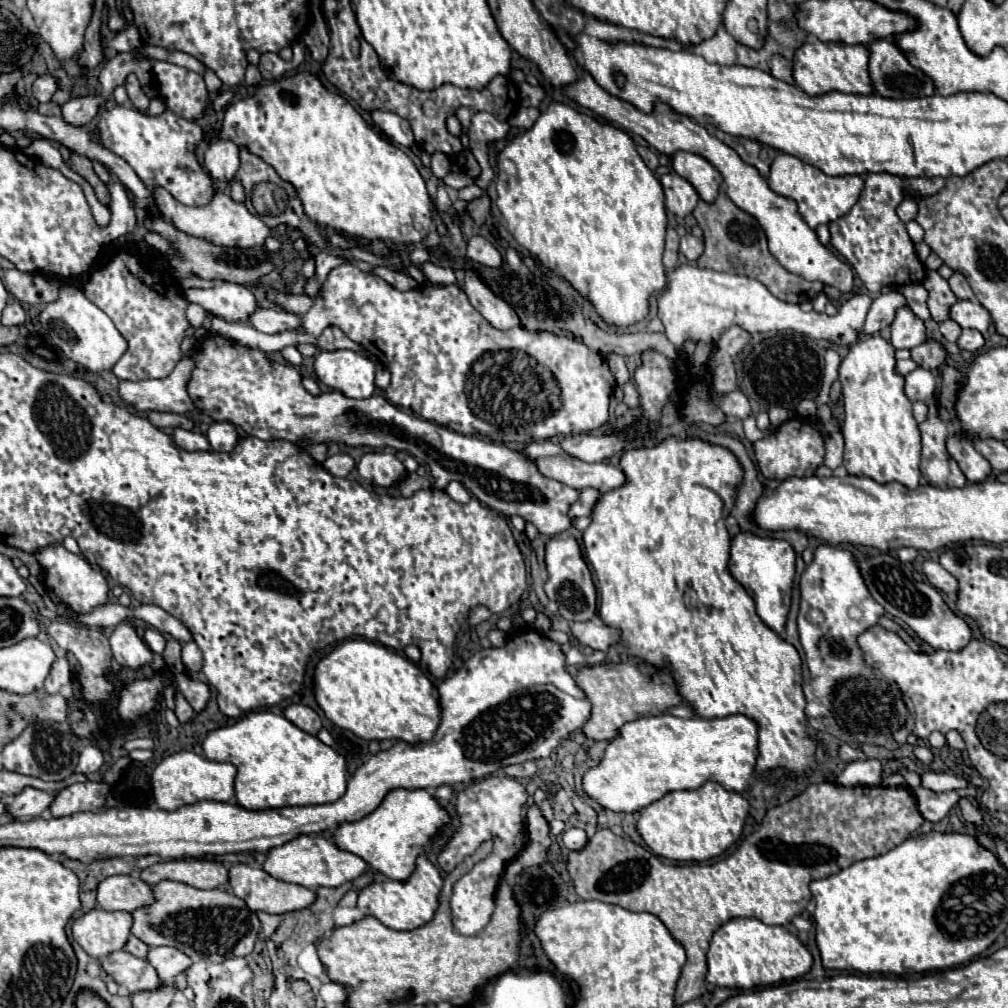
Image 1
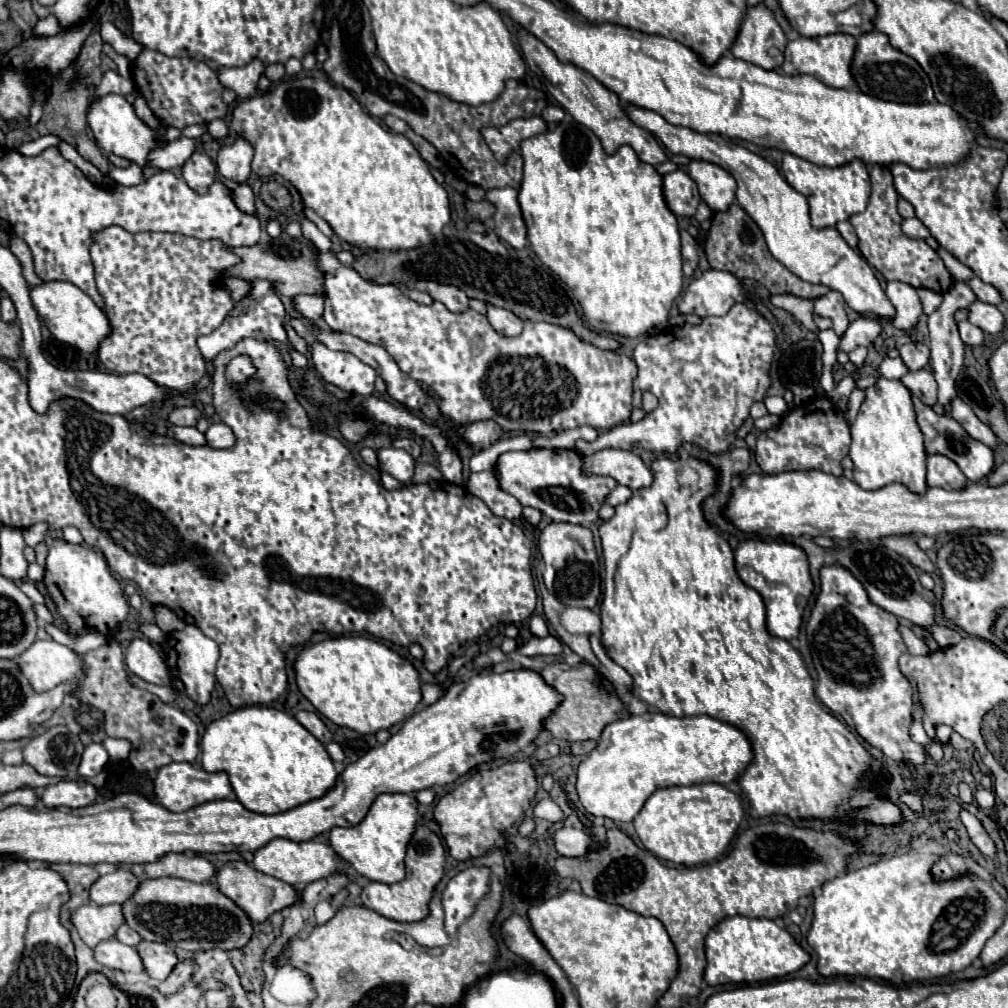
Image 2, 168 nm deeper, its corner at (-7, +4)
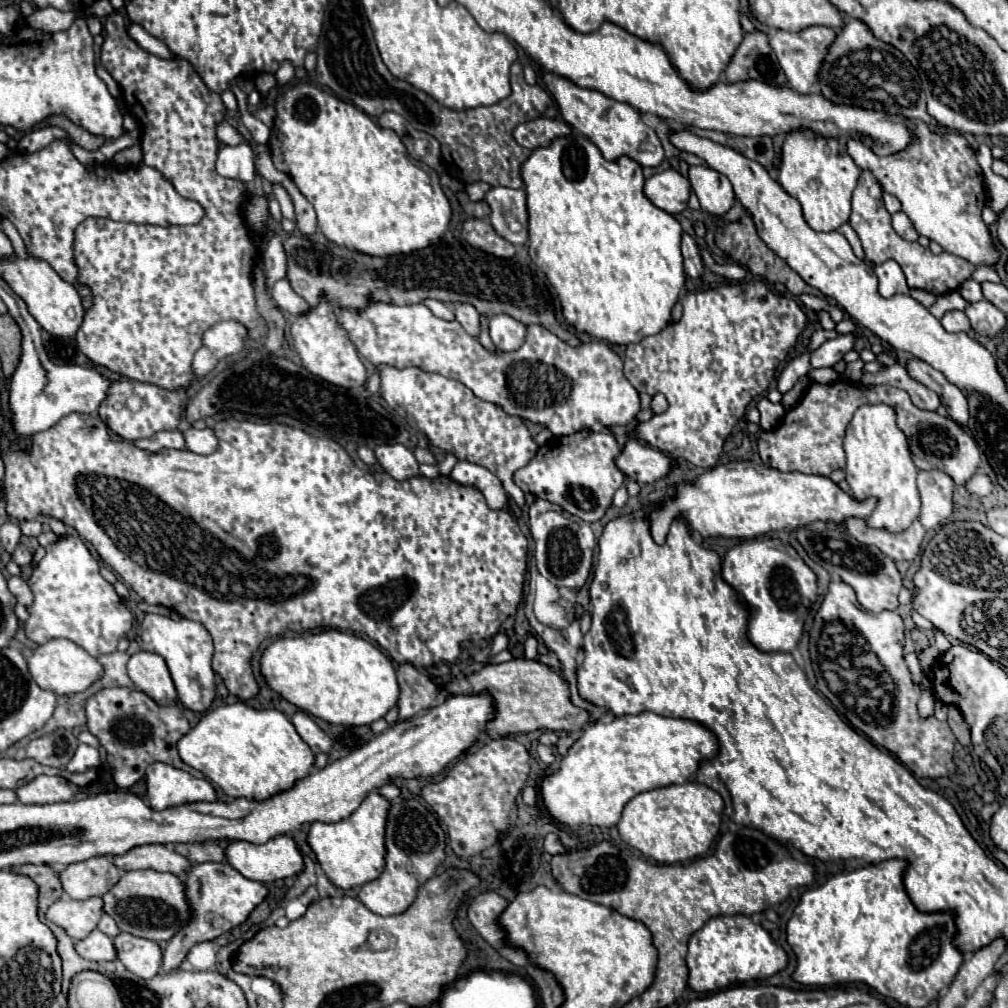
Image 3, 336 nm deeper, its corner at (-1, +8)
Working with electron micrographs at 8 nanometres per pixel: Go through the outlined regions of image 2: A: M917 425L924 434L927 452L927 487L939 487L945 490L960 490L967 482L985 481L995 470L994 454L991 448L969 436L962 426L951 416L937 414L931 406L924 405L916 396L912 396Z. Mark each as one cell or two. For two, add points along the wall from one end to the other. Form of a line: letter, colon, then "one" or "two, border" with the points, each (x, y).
A: two, border (927, 455), (931, 452), (943, 453), (956, 464), (968, 481)

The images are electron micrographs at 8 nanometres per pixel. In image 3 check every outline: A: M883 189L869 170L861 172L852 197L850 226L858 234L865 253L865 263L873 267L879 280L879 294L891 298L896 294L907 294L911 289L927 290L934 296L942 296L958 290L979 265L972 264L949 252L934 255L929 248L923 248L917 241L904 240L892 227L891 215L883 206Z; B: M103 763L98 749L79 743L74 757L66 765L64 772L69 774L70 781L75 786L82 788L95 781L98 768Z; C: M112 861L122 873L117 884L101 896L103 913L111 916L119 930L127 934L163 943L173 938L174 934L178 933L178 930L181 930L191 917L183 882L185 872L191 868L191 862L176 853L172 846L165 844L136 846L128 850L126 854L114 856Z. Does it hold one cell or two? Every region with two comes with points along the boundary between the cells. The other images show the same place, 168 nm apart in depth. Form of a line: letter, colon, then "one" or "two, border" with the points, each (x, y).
A: two, border (873, 267), (886, 259), (893, 259), (899, 265), (906, 283), (911, 288)
B: two, border (97, 770), (90, 768), (69, 774)
C: two, border (122, 872), (124, 870), (149, 868), (157, 871), (168, 871), (182, 878)

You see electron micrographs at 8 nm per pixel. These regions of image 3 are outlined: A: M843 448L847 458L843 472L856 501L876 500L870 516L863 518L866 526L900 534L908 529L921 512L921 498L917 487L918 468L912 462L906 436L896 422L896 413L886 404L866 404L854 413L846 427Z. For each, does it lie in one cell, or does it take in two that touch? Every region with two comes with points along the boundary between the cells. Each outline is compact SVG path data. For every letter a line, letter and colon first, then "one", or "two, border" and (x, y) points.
A: one

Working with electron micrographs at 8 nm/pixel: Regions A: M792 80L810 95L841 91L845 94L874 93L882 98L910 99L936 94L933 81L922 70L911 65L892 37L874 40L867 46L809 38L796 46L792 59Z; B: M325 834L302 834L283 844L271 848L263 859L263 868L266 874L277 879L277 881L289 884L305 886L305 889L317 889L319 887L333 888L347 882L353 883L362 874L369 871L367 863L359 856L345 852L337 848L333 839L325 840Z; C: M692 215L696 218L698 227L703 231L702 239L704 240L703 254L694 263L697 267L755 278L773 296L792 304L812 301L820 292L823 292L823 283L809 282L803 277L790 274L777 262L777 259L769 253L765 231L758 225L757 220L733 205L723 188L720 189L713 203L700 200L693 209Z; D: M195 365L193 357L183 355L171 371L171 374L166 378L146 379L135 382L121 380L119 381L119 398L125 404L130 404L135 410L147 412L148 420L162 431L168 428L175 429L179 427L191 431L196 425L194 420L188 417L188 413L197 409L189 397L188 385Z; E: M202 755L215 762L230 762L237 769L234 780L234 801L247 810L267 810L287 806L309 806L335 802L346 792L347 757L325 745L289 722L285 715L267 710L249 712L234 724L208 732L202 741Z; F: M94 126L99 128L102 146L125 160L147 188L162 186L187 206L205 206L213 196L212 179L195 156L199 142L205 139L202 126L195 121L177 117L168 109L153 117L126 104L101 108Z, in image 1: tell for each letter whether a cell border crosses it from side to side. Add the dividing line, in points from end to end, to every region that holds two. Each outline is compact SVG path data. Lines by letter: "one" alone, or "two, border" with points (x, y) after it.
A: two, border (867, 46), (867, 71), (869, 83), (874, 92)
B: one
C: one
D: two, border (147, 412), (150, 410), (170, 411), (187, 415)
E: one
F: one

